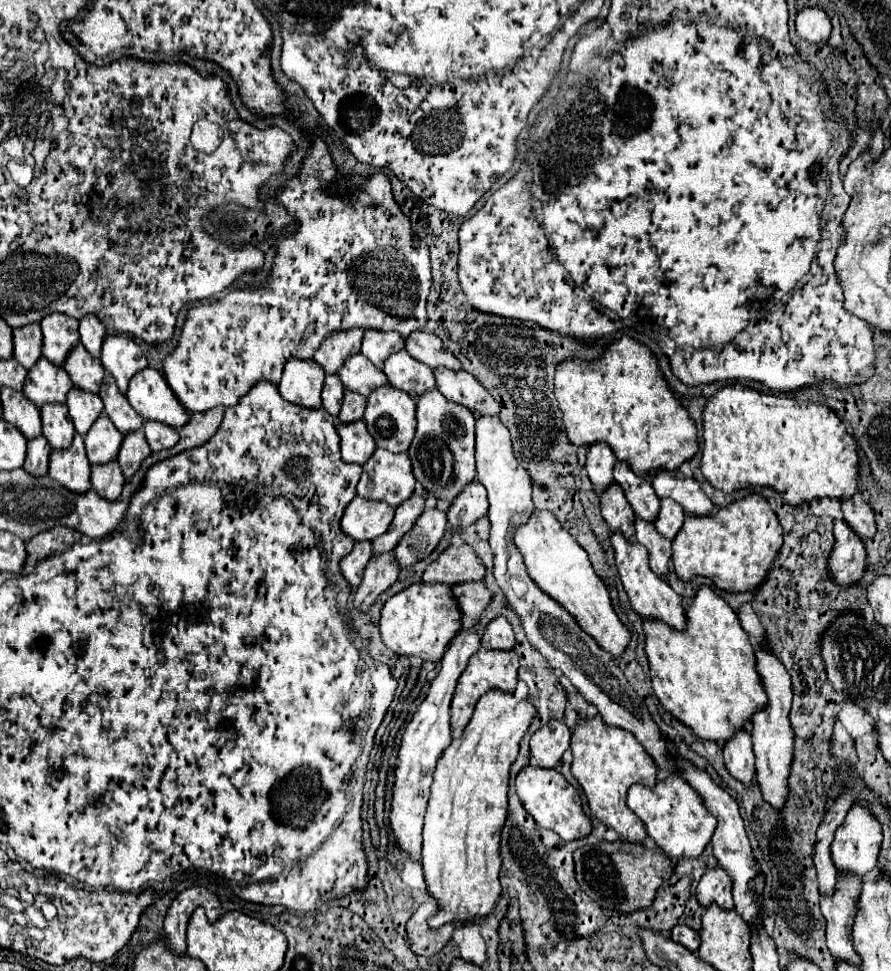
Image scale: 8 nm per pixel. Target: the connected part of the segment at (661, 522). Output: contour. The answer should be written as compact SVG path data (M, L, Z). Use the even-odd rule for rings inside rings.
M661 498L661 516L657 516L655 520L655 528L661 536L673 540L675 534L679 532L679 528L683 526L685 520L685 512L683 508L669 498Z

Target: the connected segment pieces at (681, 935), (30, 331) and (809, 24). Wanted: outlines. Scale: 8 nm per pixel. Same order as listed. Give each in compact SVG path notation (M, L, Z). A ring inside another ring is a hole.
M679 924L679 926L675 926L675 928L671 930L671 938L673 938L675 942L683 944L685 948L689 948L691 952L695 952L695 950L699 948L699 944L701 944L699 934L697 934L693 928L683 926L683 924Z
M29 324L25 328L15 328L13 330L13 344L15 344L13 356L19 360L19 364L23 364L27 370L31 370L43 354L41 352L43 342L41 342L39 324Z
M817 6L805 8L797 14L795 30L809 44L827 44L827 38L829 38L829 32L831 32L831 20Z

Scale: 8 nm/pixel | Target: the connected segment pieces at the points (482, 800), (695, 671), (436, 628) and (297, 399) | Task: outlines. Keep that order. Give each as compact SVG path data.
M493 688L493 692L487 692L475 706L475 712L469 720L469 724L465 726L463 734L459 738L455 738L449 748L441 754L441 758L437 760L437 768L433 772L433 786L431 786L431 798L429 798L429 804L427 804L427 814L425 814L425 824L423 824L423 870L425 870L425 880L427 880L427 886L429 886L429 892L433 894L433 898L441 900L439 906L441 906L441 912L437 916L433 916L429 920L429 926L431 928L439 928L447 922L455 922L457 926L463 924L465 920L479 920L487 914L493 912L495 908L495 902L501 894L501 884L499 884L499 868L501 868L501 856L499 856L499 840L501 840L501 828L505 824L505 816L507 816L507 786L509 786L509 766L515 762L517 754L519 754L519 742L523 738L523 734L529 730L531 726L531 720L537 716L537 708L533 704L533 700L529 698L521 698L517 700L515 694L509 694L509 692L497 692L497 688Z
M701 586L697 590L685 614L687 614L687 624L683 630L669 628L669 624L661 620L643 620L645 654L649 660L651 684L665 710L669 710L683 724L691 726L691 730L699 738L725 742L733 736L737 728L745 726L745 720L749 720L751 714L757 712L757 708L765 704L761 678L755 670L753 646L749 642L749 634L741 628L731 606L721 596L717 596L709 586Z
M417 582L391 596L381 608L381 638L387 648L401 656L419 656L437 662L451 638L461 628L461 612L447 584Z
M289 360L279 382L279 392L291 404L321 408L323 378L323 368L315 360Z

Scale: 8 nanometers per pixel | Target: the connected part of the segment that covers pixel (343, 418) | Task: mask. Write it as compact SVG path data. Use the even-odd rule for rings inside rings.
M345 392L345 398L343 398L343 406L341 406L341 412L337 416L339 424L351 424L351 422L357 422L363 418L363 410L365 410L365 398L357 392Z

